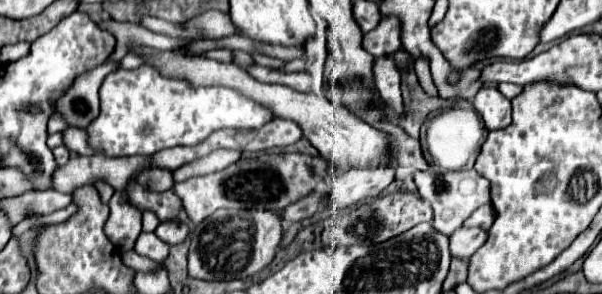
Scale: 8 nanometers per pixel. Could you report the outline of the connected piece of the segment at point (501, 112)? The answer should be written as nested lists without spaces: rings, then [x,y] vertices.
[[[483,87],[473,99],[475,111],[481,115],[485,129],[495,131],[511,123],[511,101],[505,99],[495,87]]]

